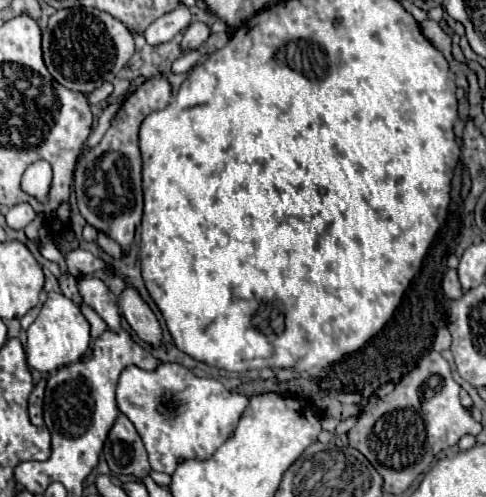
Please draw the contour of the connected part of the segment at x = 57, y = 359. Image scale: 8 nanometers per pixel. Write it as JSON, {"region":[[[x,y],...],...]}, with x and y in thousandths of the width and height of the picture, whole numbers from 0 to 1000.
{"region":[[[97,590],[97,602],[76,634],[76,642],[56,662],[56,730],[60,738],[101,751],[130,734],[163,726],[187,690],[183,650],[163,626],[163,618],[138,602],[130,590]]]}

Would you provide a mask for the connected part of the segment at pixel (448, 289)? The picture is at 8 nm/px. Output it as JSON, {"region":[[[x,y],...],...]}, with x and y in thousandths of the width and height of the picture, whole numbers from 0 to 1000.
{"region":[[[924,541],[916,553],[912,553],[912,586],[924,602],[936,602],[936,598],[949,598],[949,573],[944,573],[944,561],[940,561],[940,545],[936,541]]]}

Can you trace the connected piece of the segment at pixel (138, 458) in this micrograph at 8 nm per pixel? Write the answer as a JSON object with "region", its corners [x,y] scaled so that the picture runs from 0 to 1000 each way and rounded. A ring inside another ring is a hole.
{"region":[[[245,835],[212,899],[212,920],[233,956],[265,956],[294,968],[311,952],[298,895],[270,847]]]}

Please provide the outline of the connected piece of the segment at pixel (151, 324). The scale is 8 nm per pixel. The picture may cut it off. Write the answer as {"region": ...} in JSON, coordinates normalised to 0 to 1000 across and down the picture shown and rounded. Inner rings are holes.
{"region":[[[257,581],[249,590],[245,618],[249,618],[261,650],[270,654],[270,662],[282,670],[282,678],[290,686],[311,694],[315,702],[331,698],[331,690],[335,690],[331,654],[327,654],[323,638],[315,634],[315,626],[307,622],[307,614],[286,598],[286,590],[278,581]]]}

